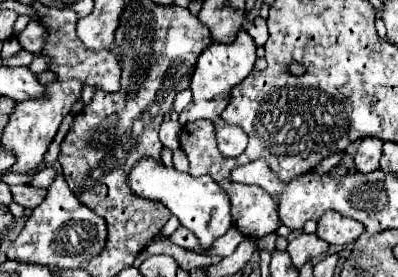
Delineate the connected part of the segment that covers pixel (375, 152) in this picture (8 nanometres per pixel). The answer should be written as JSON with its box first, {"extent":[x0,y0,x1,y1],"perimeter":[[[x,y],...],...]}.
{"extent":[355,138,381,174],"perimeter":[[[365,138],[361,140],[357,154],[355,154],[355,168],[361,174],[369,174],[373,170],[379,168],[379,160],[381,160],[381,140],[373,140],[373,138]]]}

